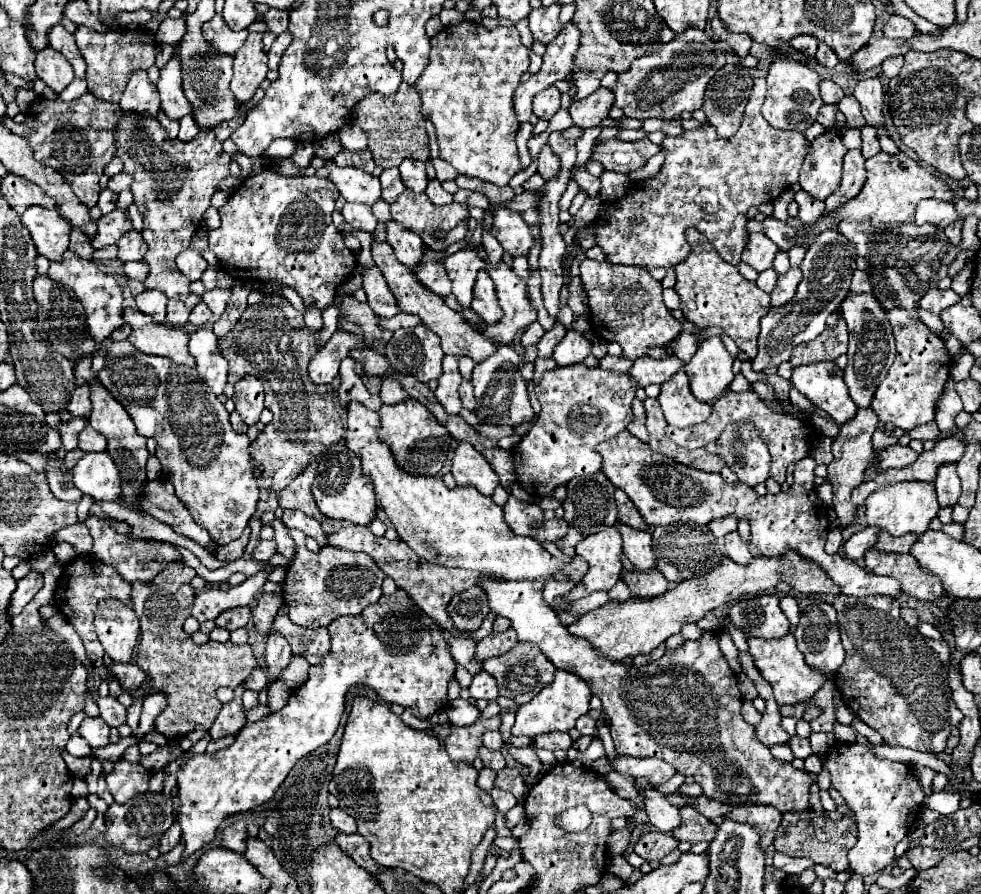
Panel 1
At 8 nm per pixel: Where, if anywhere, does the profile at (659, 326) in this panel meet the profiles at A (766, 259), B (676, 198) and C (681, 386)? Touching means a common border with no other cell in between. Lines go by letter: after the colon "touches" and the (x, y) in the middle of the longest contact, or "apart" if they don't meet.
A: apart
B: touches (627, 265)
C: apart

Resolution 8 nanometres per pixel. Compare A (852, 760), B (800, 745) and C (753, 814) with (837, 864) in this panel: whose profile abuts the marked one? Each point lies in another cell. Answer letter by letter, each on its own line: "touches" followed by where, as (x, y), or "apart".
A: touches (855, 843)
B: apart
C: touches (777, 828)

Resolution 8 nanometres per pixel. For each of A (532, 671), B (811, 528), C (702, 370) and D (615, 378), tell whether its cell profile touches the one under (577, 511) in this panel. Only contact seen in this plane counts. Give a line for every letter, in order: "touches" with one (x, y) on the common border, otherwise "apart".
A: apart
B: touches (607, 479)
C: apart
D: touches (583, 475)

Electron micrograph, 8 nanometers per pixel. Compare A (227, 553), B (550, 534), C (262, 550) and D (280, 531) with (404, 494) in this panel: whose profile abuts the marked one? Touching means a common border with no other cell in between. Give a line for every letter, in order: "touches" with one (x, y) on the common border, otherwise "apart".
A: apart
B: touches (515, 533)
C: apart
D: apart

